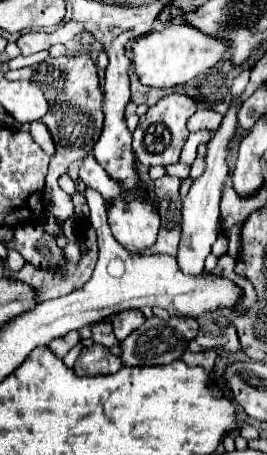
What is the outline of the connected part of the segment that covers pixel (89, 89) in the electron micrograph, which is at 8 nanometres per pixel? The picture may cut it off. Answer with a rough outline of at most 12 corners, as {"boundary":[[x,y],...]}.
{"boundary":[[91,54],[25,68],[51,110],[57,142],[43,188],[55,218],[75,214],[57,178],[103,130],[103,90]]}

